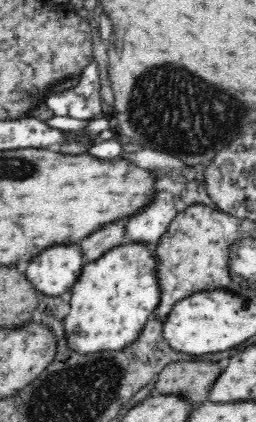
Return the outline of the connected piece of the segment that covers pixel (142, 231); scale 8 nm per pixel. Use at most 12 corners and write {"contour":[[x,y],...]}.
{"contour":[[160,190],[128,218],[130,242],[156,242],[178,213],[174,196]]}

